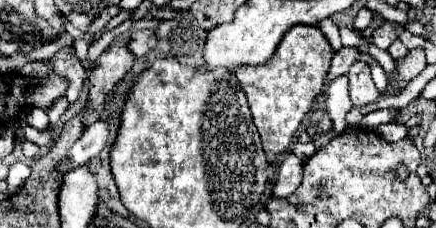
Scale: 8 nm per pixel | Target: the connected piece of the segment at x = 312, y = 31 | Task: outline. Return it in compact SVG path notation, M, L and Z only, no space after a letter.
M293 26L293 30L285 34L285 38L279 42L279 48L265 64L241 66L235 70L269 162L275 162L279 154L287 152L293 134L325 84L331 56L333 48L317 26Z

